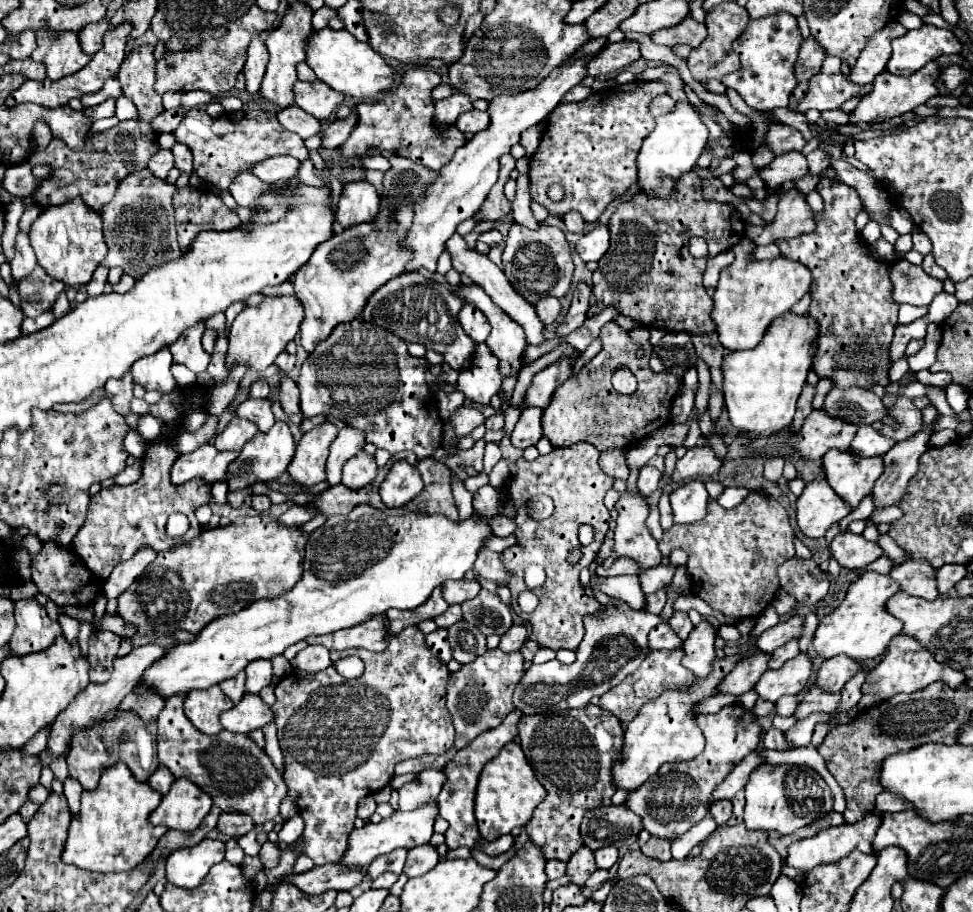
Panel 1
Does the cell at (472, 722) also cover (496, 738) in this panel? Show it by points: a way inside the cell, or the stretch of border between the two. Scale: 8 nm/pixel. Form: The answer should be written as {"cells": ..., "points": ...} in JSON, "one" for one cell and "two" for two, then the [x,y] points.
{"cells":"two","points":[[453,757],[458,752],[461,752],[461,749],[472,744],[481,733],[496,729],[505,720],[505,717],[511,711],[514,711],[514,708]]}

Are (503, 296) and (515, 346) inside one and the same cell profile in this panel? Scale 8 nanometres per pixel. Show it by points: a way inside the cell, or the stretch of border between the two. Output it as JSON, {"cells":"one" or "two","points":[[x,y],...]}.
{"cells":"two","points":[[475,284],[482,287],[487,292],[487,295],[491,297],[493,303],[498,305],[515,323],[521,325],[525,330],[528,344]]}

